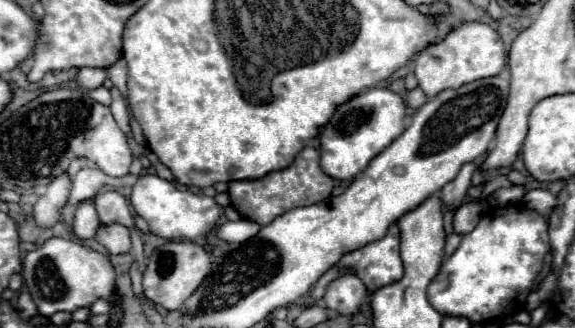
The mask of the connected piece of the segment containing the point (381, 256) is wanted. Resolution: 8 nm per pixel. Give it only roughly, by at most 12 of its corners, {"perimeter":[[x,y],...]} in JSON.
{"perimeter":[[397,225],[383,239],[343,255],[369,291],[399,281]]}

